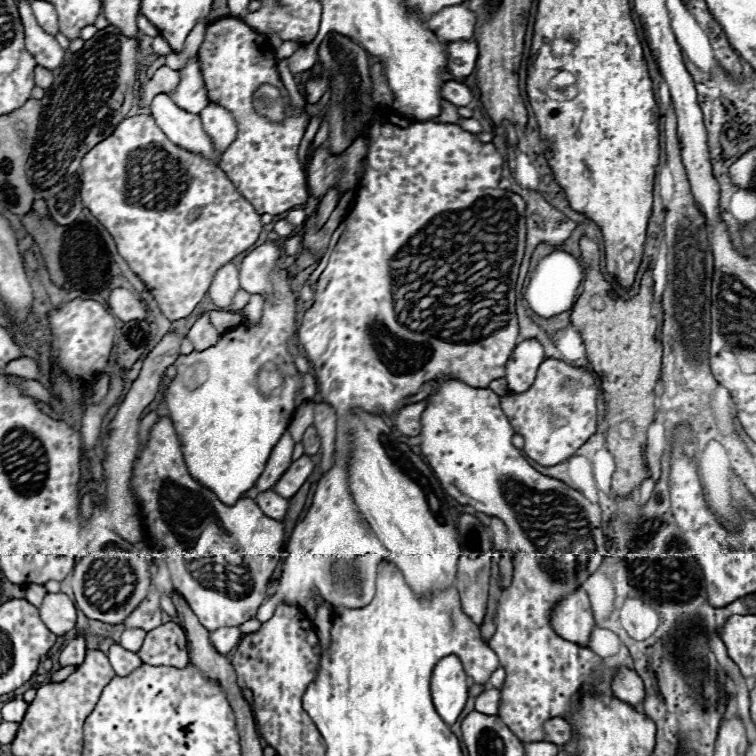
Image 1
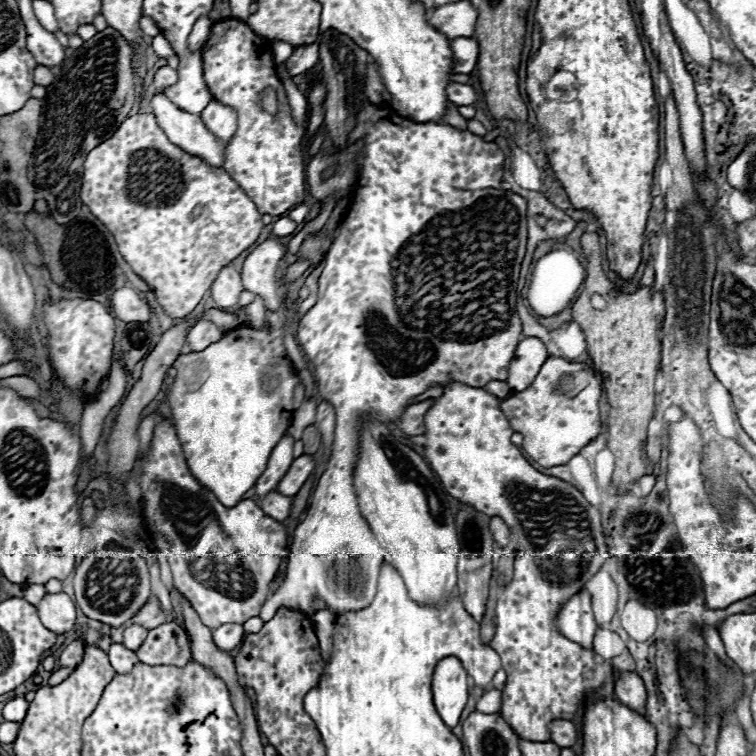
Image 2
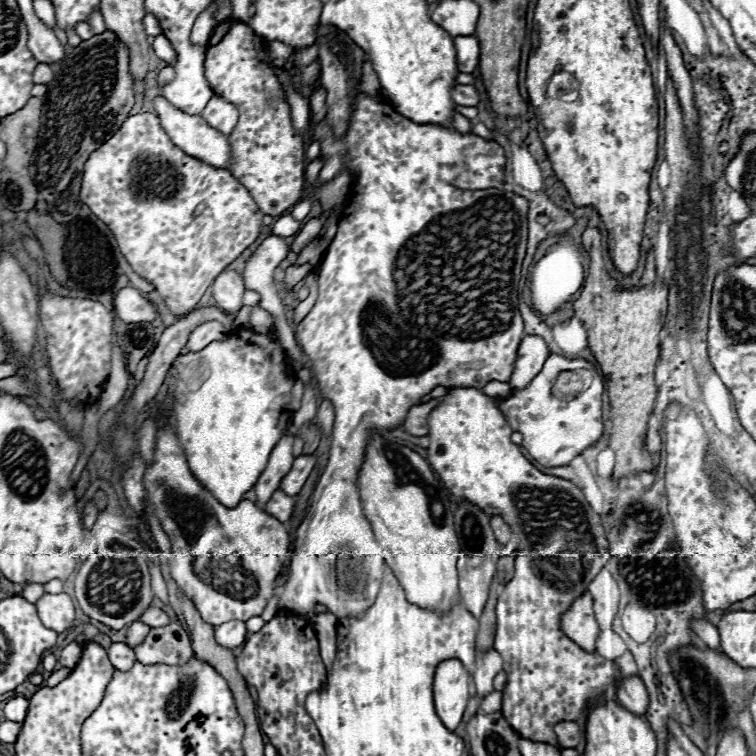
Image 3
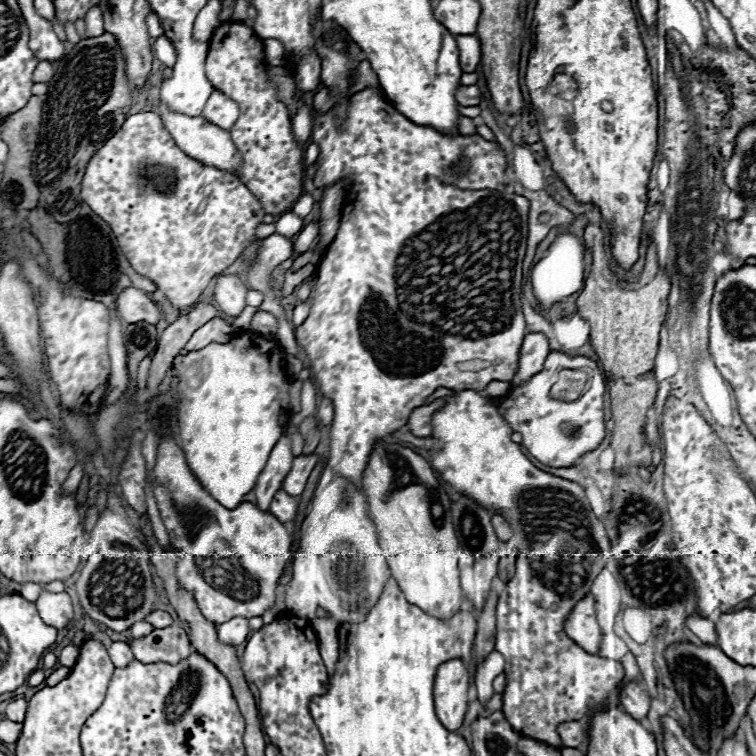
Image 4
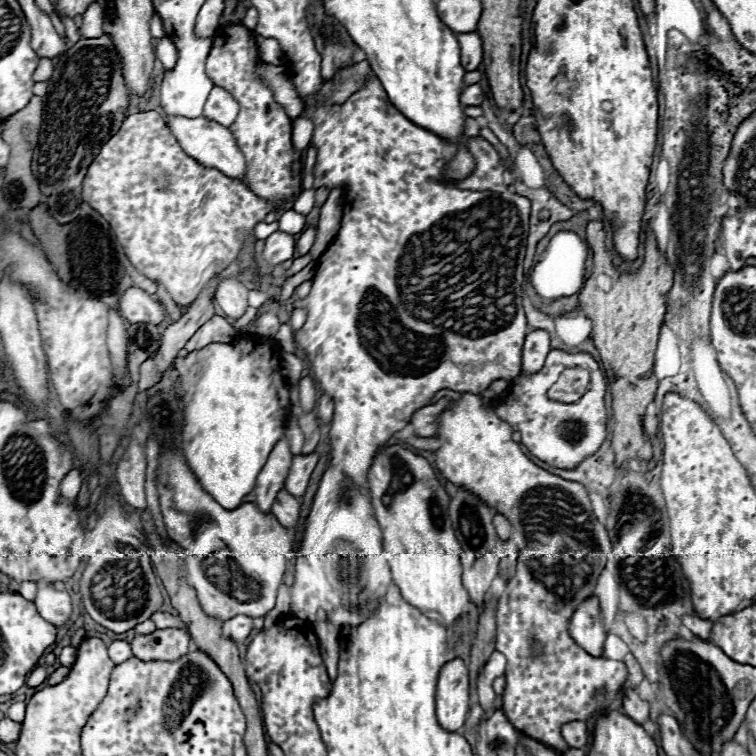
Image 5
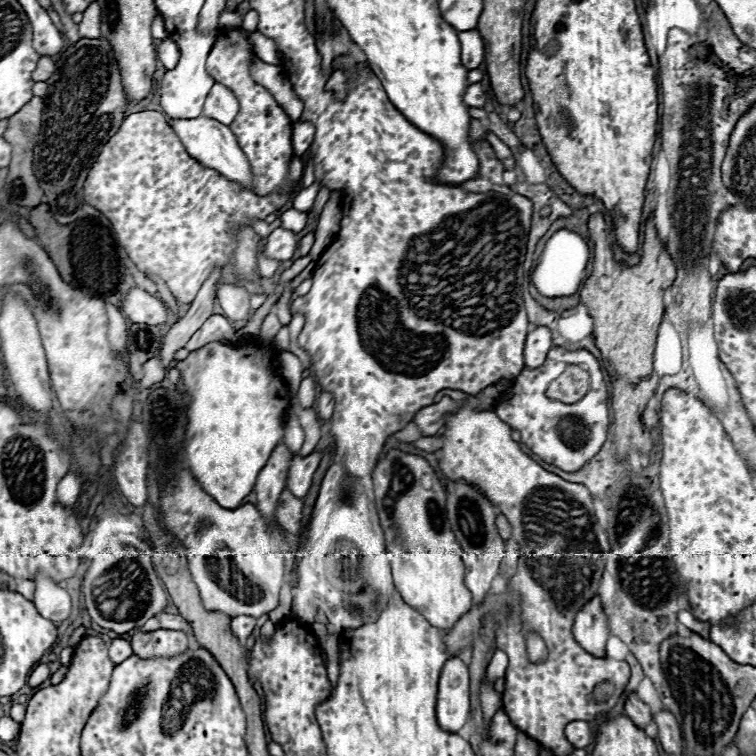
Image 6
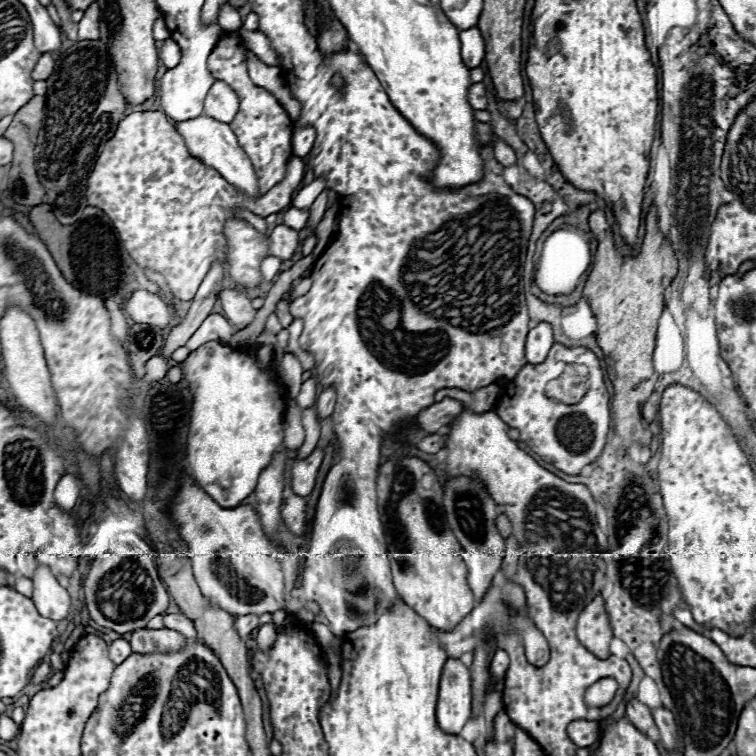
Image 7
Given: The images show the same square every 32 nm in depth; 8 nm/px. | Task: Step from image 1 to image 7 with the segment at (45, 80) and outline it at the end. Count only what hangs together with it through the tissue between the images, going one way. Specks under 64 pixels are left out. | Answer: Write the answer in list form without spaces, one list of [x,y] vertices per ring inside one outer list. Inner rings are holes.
[[[42,54],[34,72],[32,72],[32,78],[34,80],[46,80],[54,70],[54,60],[52,60],[52,54]]]

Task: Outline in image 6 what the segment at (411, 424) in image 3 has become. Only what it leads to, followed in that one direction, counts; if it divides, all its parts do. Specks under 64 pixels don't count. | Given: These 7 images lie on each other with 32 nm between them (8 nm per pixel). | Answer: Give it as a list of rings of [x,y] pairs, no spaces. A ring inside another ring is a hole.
[[[444,396],[440,402],[418,410],[412,422],[422,432],[422,436],[434,436],[438,432],[438,428],[442,428],[442,424],[444,424],[444,414],[454,412],[456,408],[458,408],[458,404],[452,398]]]

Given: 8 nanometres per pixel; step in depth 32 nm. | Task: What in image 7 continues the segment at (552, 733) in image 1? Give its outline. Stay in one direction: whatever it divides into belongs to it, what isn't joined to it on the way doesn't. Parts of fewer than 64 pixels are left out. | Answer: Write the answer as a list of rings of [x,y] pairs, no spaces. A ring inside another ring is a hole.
[[[574,720],[568,724],[566,728],[568,738],[578,746],[578,748],[586,748],[590,744],[594,744],[600,736],[600,722],[588,722],[588,720]]]

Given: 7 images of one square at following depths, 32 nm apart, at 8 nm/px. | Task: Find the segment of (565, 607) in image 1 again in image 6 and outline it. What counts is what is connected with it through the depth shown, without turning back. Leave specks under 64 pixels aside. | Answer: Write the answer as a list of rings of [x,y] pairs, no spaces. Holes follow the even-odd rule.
[[[594,596],[578,610],[572,624],[572,634],[586,652],[598,658],[606,656],[606,640],[610,636],[610,630],[606,626],[606,616],[602,612],[598,596]]]

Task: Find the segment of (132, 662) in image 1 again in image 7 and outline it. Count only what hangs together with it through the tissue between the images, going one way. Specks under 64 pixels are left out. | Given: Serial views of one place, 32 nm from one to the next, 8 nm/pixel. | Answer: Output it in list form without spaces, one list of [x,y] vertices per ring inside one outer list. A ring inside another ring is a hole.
[[[118,638],[110,644],[110,658],[114,664],[120,664],[124,662],[128,656],[132,654],[132,648],[130,648],[130,642],[124,640],[124,638]]]

